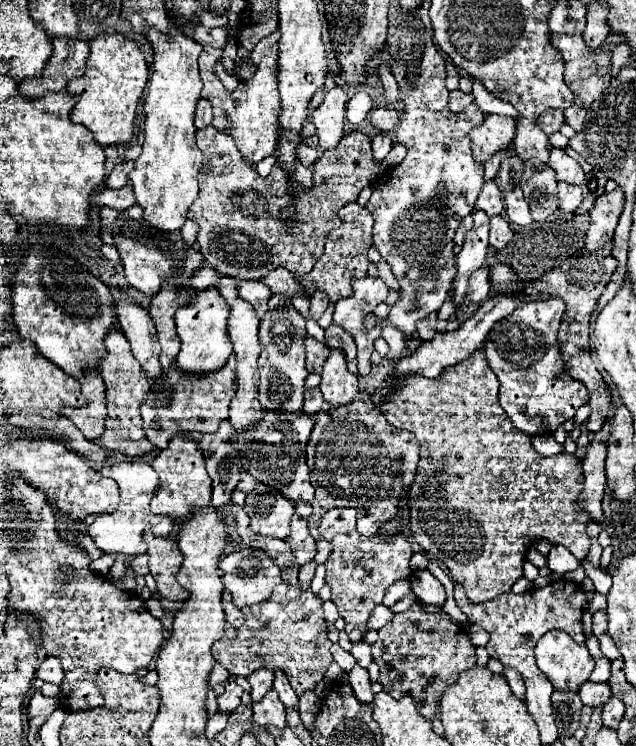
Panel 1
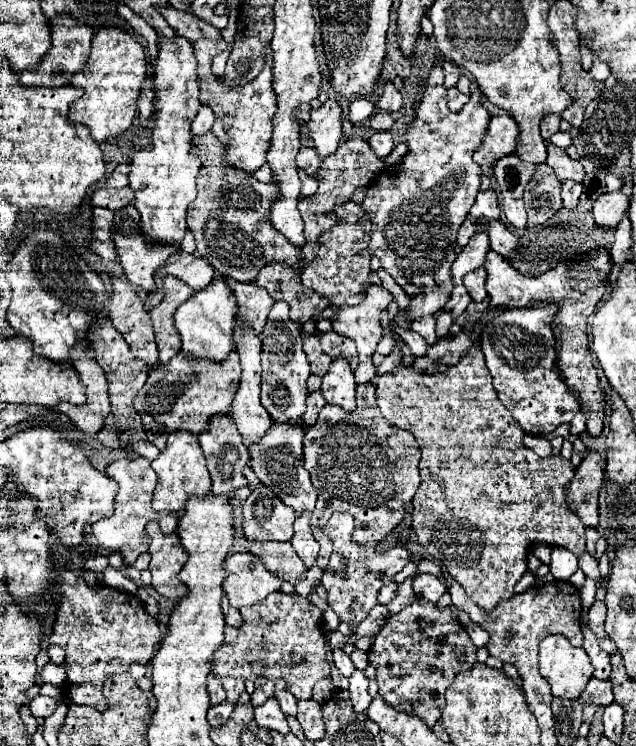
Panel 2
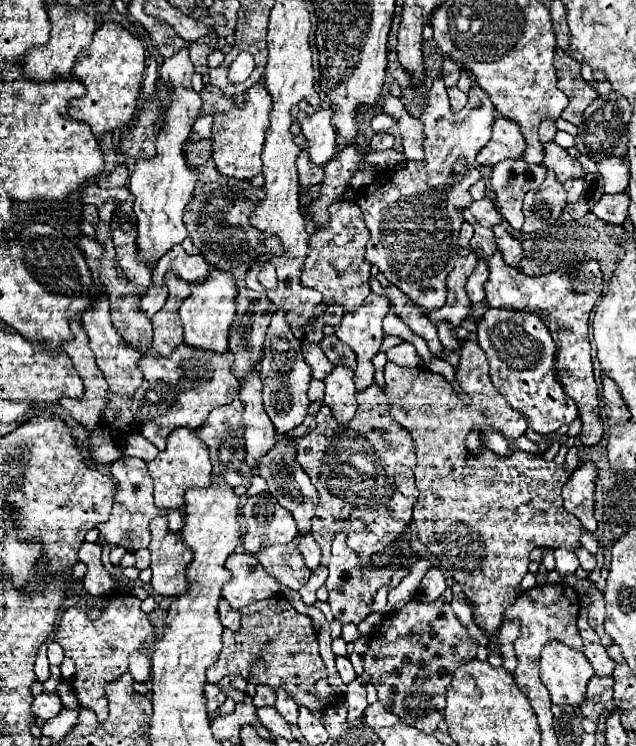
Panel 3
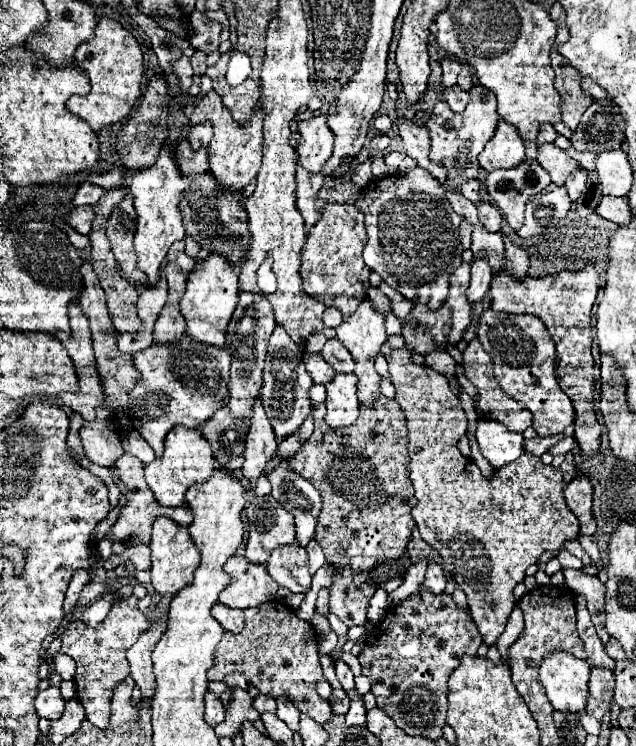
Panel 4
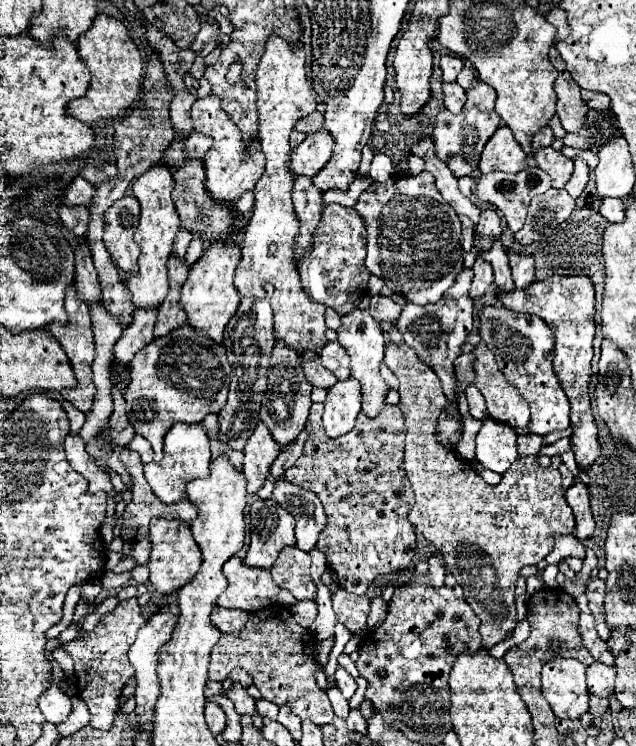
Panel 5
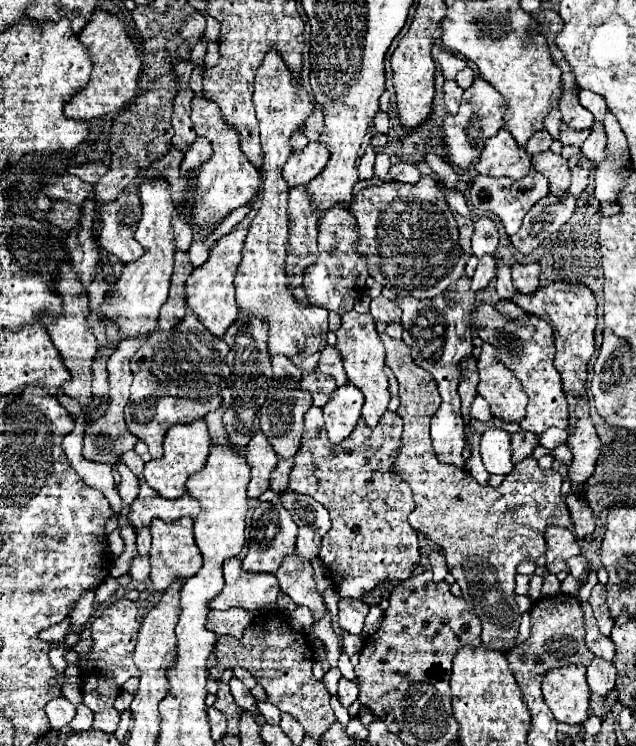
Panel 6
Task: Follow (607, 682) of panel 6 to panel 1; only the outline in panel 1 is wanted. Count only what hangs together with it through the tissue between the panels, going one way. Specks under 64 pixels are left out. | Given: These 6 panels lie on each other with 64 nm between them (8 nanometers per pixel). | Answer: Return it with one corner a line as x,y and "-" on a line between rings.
586,682
582,688
580,688
580,698
586,706
602,706
610,700
612,692
610,692
610,686
606,682
598,684
598,682

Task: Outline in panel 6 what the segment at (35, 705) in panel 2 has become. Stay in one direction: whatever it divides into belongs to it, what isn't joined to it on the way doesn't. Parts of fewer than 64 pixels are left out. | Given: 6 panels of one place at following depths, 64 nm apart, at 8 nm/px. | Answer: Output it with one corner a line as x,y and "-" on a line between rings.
60,696
46,704
46,714
50,718
50,726
54,730
60,730
76,716
76,706
72,702
68,702
64,696

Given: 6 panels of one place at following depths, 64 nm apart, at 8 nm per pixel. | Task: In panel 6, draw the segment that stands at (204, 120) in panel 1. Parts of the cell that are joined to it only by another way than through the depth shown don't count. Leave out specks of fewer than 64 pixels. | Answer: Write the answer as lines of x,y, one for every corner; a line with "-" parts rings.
198,138
198,142
186,152
182,160
182,174
194,174
204,162
208,162
212,156
212,146
206,138

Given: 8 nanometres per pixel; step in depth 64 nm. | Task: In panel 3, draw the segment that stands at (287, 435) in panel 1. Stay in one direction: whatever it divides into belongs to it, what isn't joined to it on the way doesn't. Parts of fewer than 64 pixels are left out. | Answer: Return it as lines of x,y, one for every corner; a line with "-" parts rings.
280,438
276,442
276,448
272,448
272,452
268,452
264,456
264,460
260,460
260,468
256,470
256,474
262,476
268,482
268,492
280,502
282,508
286,508
294,516
298,530
304,536
312,528
312,518
314,518
314,512
316,512
316,506
318,506
318,492
312,486
308,474
294,462
294,456
296,456
294,450
296,450
294,442

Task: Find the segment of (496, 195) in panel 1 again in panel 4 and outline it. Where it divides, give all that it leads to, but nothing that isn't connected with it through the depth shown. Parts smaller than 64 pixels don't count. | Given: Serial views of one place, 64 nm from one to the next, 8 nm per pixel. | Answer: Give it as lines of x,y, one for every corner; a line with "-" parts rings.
476,204
478,212
480,212
480,224
488,230
488,232
500,232
500,224
502,224
502,216
500,212
492,206
492,204

